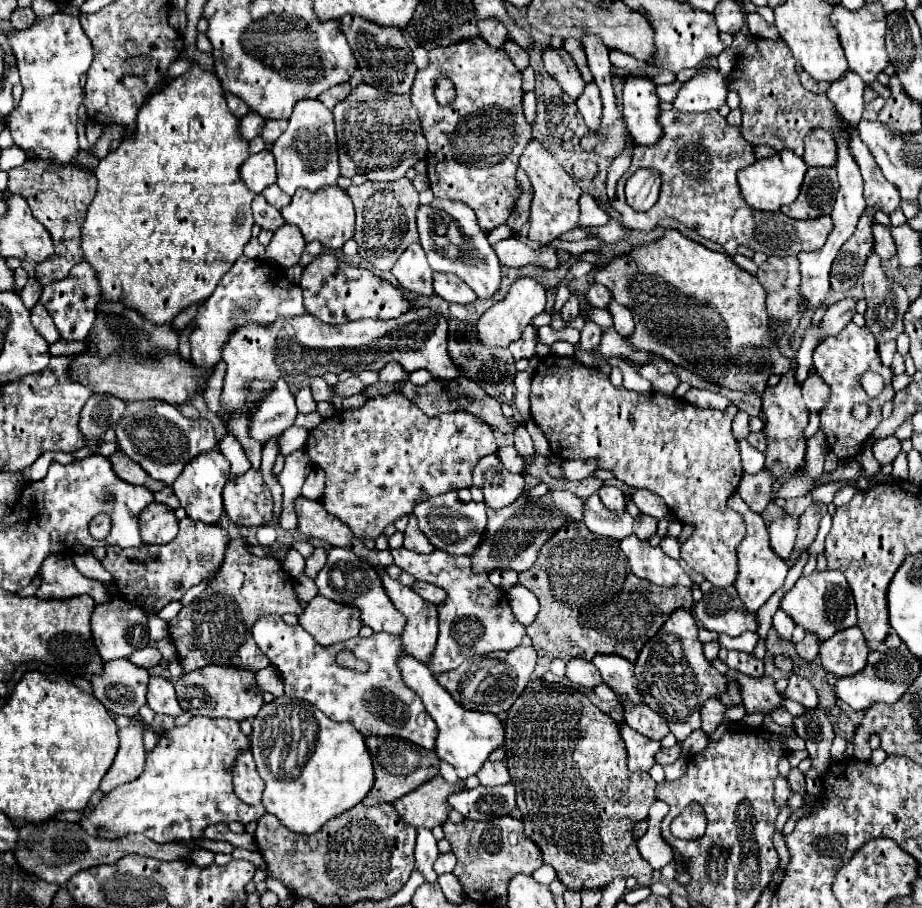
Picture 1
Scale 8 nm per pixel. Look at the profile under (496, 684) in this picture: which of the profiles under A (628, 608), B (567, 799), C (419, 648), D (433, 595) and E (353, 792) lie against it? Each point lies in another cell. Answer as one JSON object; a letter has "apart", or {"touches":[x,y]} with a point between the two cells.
{"A":{"touches":[536,660]},"B":{"touches":[519,695]},"C":"apart","D":"apart","E":"apart"}

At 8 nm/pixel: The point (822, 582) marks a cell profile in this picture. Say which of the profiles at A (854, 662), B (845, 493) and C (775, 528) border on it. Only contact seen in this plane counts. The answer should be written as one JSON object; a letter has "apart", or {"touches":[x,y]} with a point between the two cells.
{"A":{"touches":[838,631]},"B":"apart","C":"apart"}

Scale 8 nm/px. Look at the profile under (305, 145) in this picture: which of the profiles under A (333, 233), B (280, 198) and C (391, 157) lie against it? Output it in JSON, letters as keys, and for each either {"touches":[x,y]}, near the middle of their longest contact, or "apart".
{"A":{"touches":[312,190]},"B":{"touches":[283,190]},"C":{"touches":[336,141]}}

